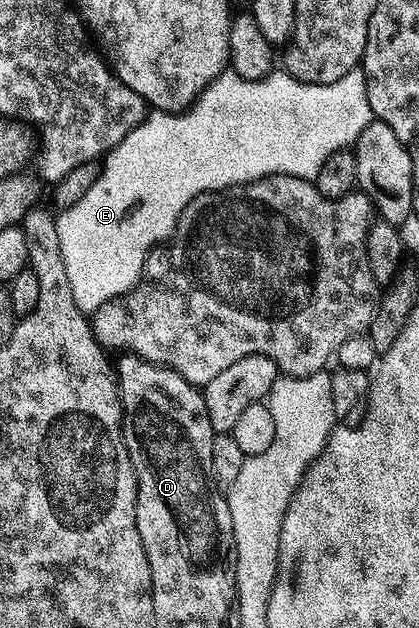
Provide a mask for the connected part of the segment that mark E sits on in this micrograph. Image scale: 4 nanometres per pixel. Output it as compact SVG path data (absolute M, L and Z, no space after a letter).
M360 66L351 68L343 77L339 77L339 81L327 85L304 83L284 69L274 69L270 71L266 79L259 81L247 81L243 77L239 77L239 73L226 69L221 72L219 77L215 77L215 81L211 81L211 85L207 85L207 89L201 91L201 95L192 106L185 108L184 111L174 113L150 110L145 118L131 129L131 133L127 133L123 137L123 141L119 141L119 145L112 147L109 154L104 156L101 172L95 185L91 185L91 189L87 189L87 193L83 193L83 197L79 197L79 201L75 201L75 205L71 205L71 209L57 215L59 245L63 249L63 265L67 268L67 278L71 280L71 297L75 297L75 305L79 305L81 311L94 313L100 310L105 303L111 303L118 297L129 294L142 278L145 270L145 258L148 257L149 252L154 247L172 240L183 209L187 209L187 205L197 195L205 195L209 191L228 191L230 187L253 183L256 179L267 178L268 175L294 175L300 179L316 180L319 169L323 169L323 161L327 161L327 157L331 153L352 148L357 142L359 133L363 133L365 126L373 120L373 110L367 101L365 73Z

